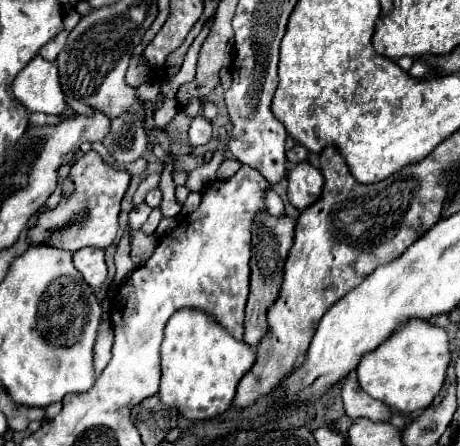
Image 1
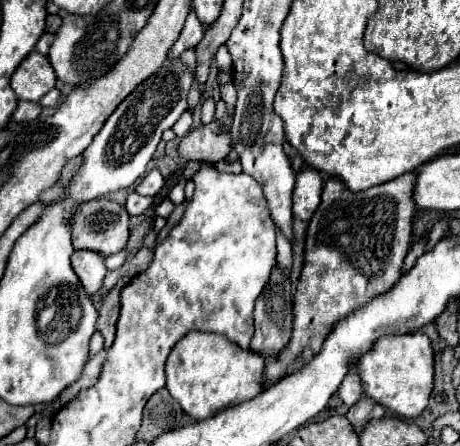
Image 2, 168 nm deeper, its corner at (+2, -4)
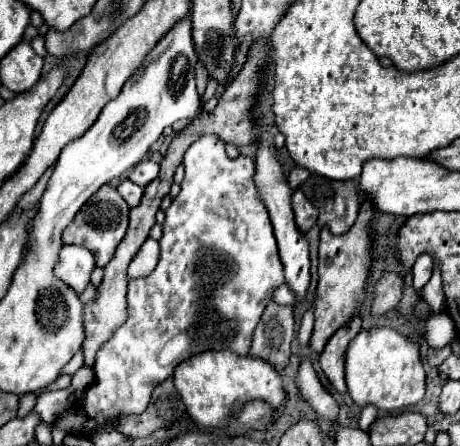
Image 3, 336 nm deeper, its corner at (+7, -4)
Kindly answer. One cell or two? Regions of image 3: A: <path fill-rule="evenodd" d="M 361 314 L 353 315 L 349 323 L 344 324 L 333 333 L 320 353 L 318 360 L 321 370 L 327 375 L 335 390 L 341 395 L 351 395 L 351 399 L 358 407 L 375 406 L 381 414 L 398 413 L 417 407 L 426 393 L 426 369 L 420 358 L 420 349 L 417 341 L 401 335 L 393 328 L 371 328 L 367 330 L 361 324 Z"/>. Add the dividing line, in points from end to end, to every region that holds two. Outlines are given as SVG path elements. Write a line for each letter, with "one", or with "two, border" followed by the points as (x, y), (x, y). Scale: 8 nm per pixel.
A: two, border (363, 326), (348, 342), (344, 354), (344, 381), (348, 392)

